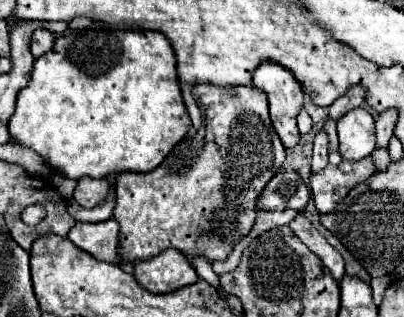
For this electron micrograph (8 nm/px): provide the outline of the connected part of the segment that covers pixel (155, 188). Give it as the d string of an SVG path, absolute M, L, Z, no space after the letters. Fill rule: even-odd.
M194 84L192 94L204 116L204 124L198 134L188 138L188 142L182 140L156 170L120 172L116 176L114 218L120 224L120 256L124 262L142 262L168 248L180 250L190 260L198 254L204 254L210 262L226 260L234 244L252 230L256 220L256 198L284 164L284 146L270 122L268 98L262 90L248 86L220 88Z

